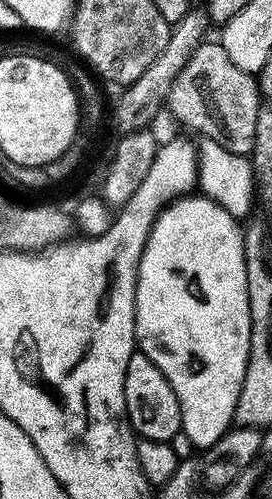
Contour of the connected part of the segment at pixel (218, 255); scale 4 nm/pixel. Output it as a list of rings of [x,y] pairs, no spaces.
[[[194,193],[189,197],[175,199],[173,203],[162,208],[158,220],[146,242],[142,260],[138,266],[138,288],[136,289],[136,305],[134,306],[134,338],[136,347],[141,354],[147,355],[164,373],[164,377],[172,385],[176,393],[176,401],[182,414],[182,432],[192,441],[195,449],[209,449],[220,441],[223,434],[229,431],[234,423],[236,401],[240,397],[240,389],[244,381],[246,366],[250,360],[250,298],[248,297],[248,277],[246,276],[246,245],[244,231],[239,220],[233,219],[227,211],[220,209],[212,200]]]

